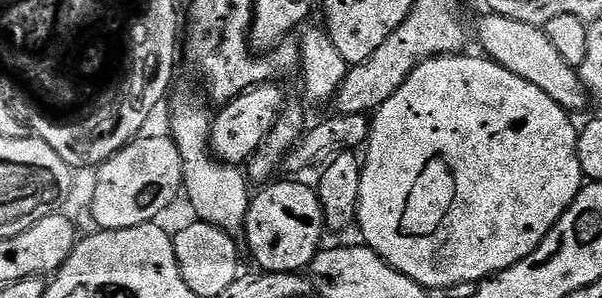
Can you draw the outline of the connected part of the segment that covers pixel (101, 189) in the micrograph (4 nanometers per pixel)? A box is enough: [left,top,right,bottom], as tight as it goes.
[90,136,184,230]

